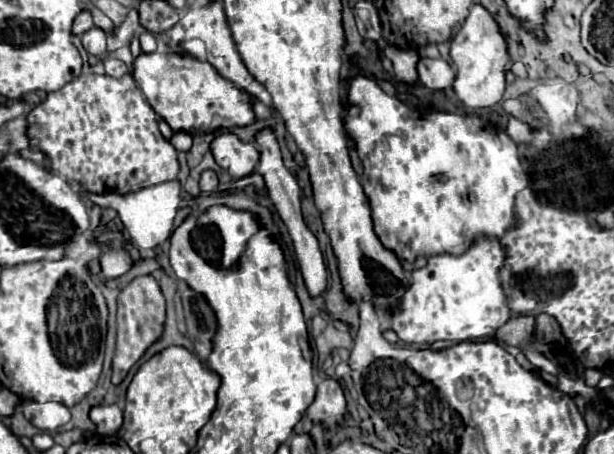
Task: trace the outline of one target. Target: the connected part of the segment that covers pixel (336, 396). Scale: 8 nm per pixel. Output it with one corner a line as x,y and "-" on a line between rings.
330,378
322,380
318,384
316,398
308,408
308,416
312,418
312,422
322,422
326,428
334,428
342,420
344,412
346,412
346,398
340,384

